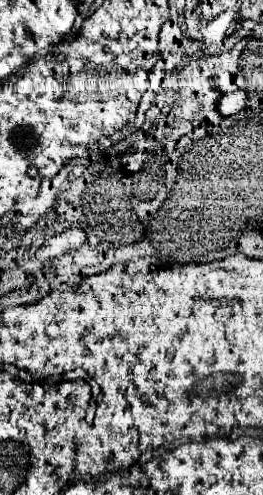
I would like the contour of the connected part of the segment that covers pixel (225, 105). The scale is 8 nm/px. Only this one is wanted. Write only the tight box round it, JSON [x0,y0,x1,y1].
[219,92,247,116]

